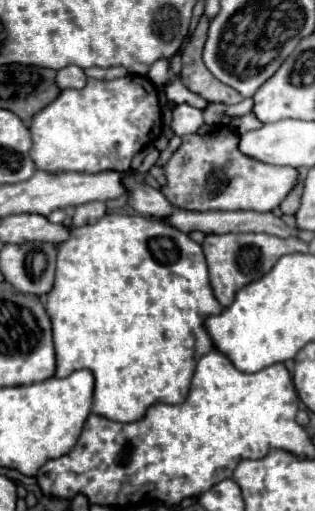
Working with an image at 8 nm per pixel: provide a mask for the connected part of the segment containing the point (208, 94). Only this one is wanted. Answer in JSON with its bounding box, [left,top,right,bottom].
[181,16,243,104]

